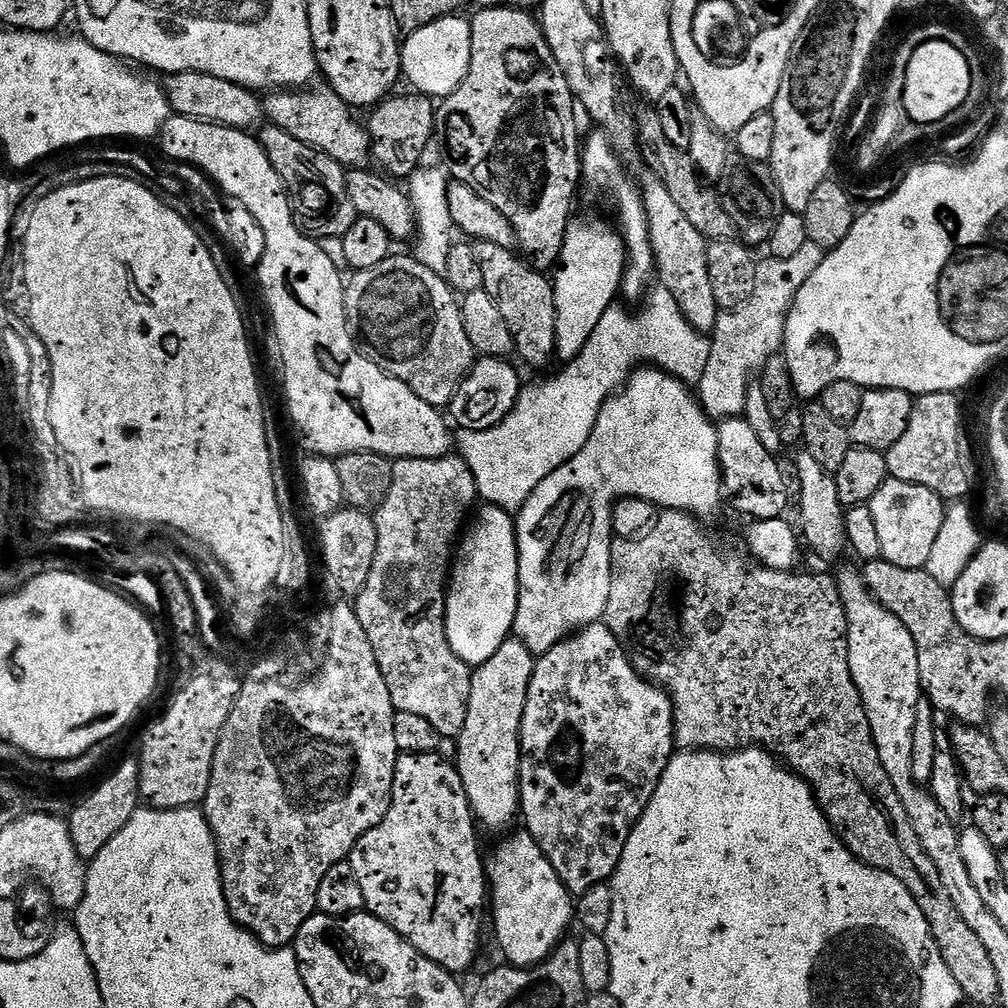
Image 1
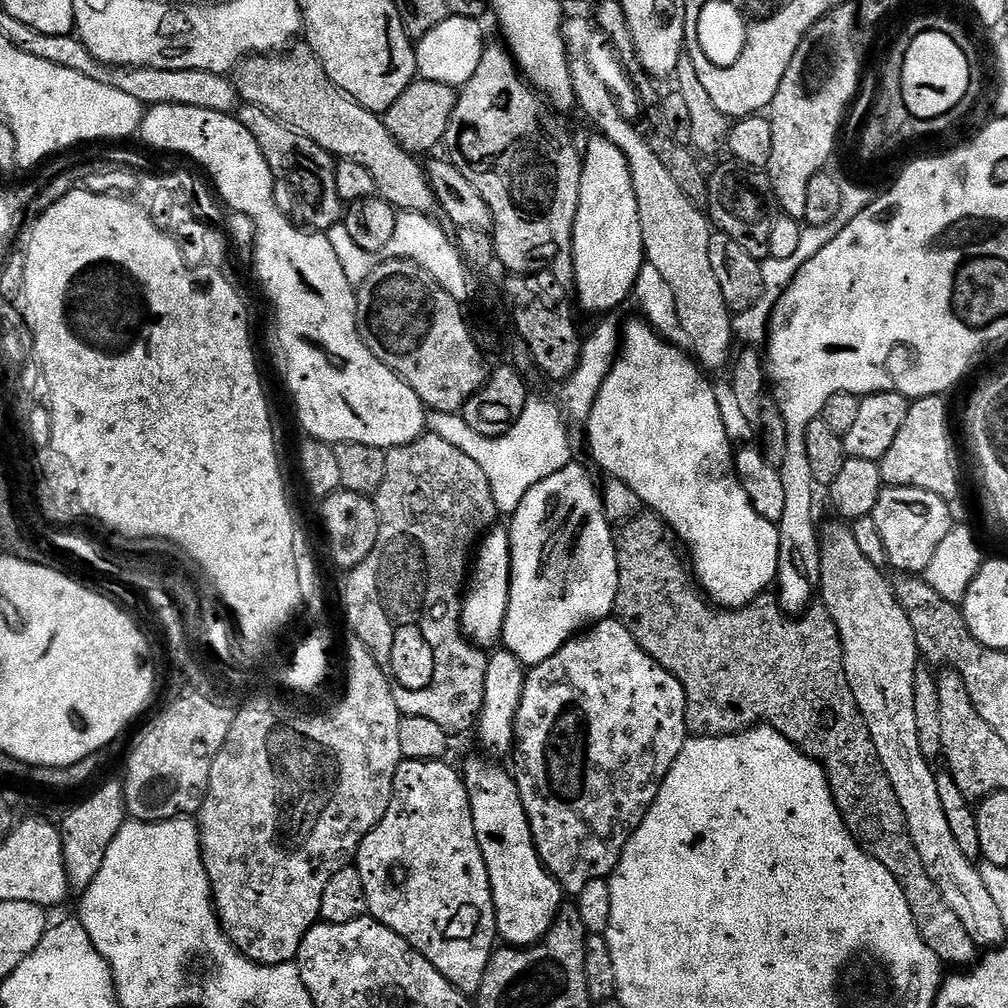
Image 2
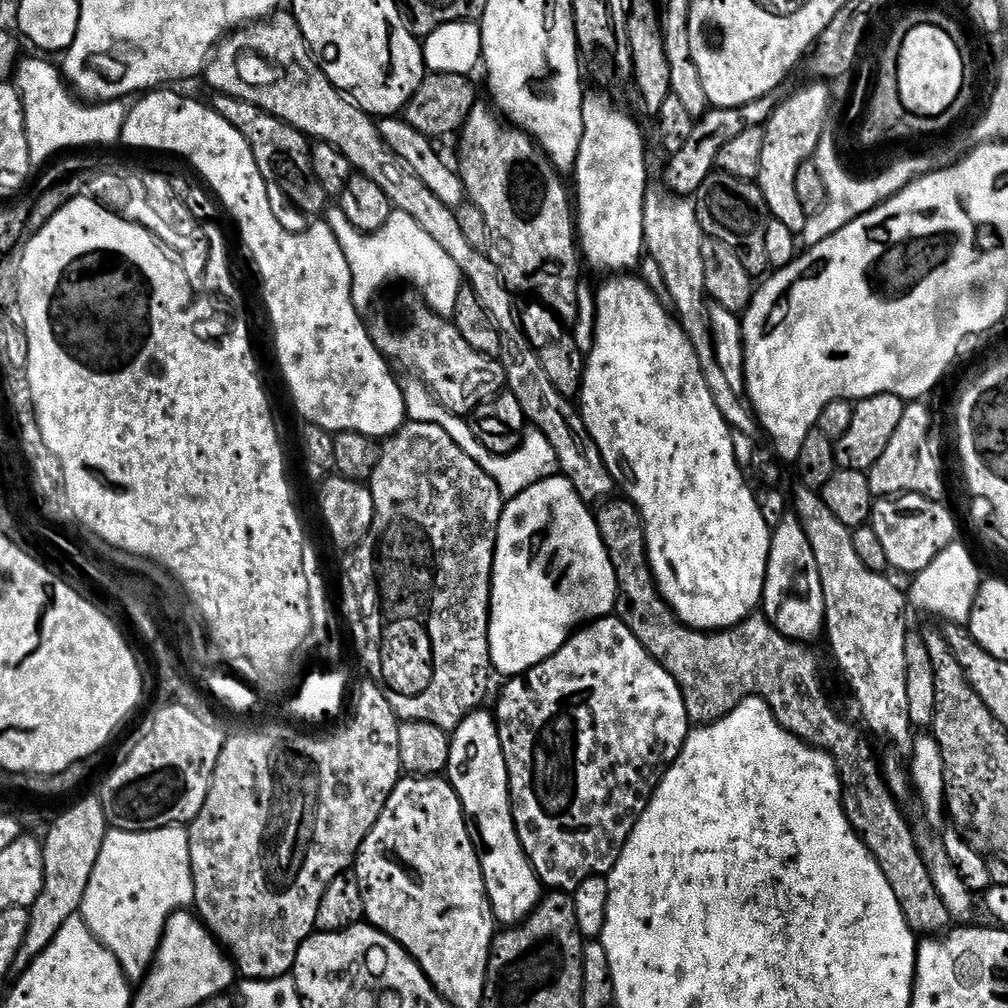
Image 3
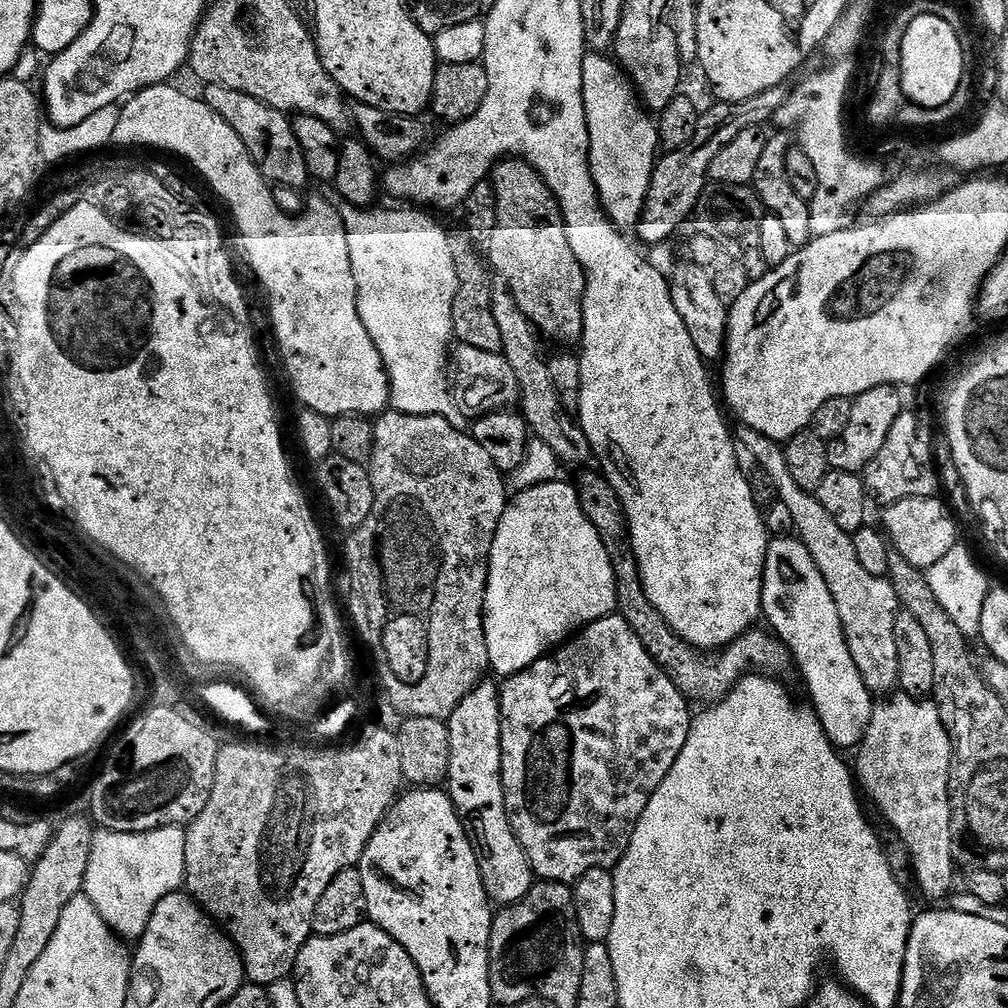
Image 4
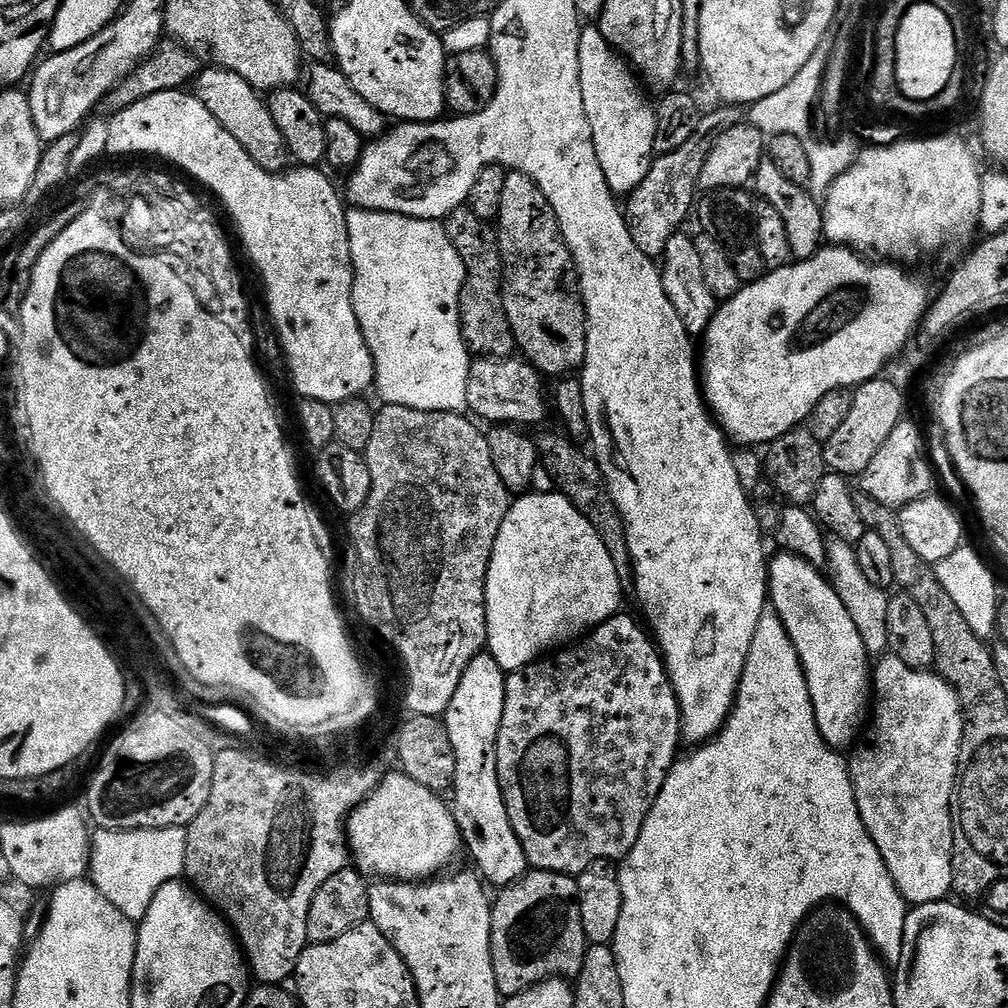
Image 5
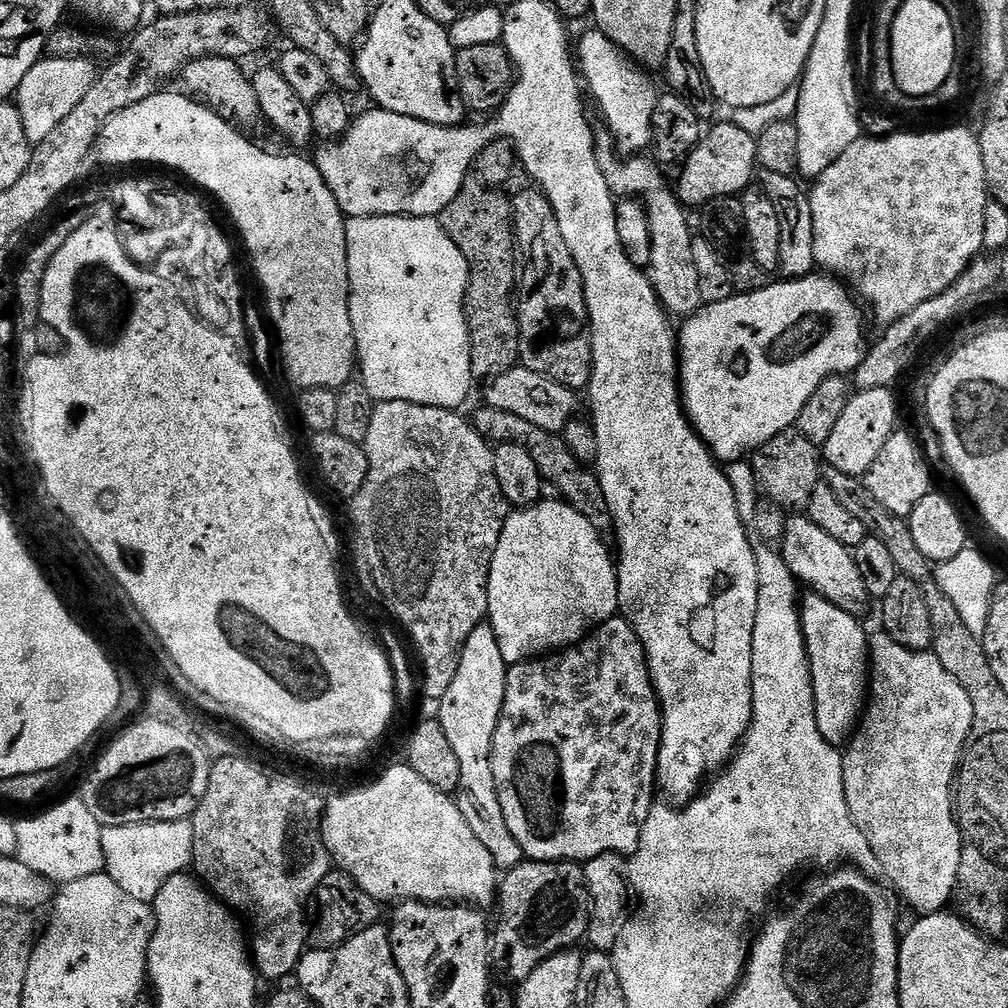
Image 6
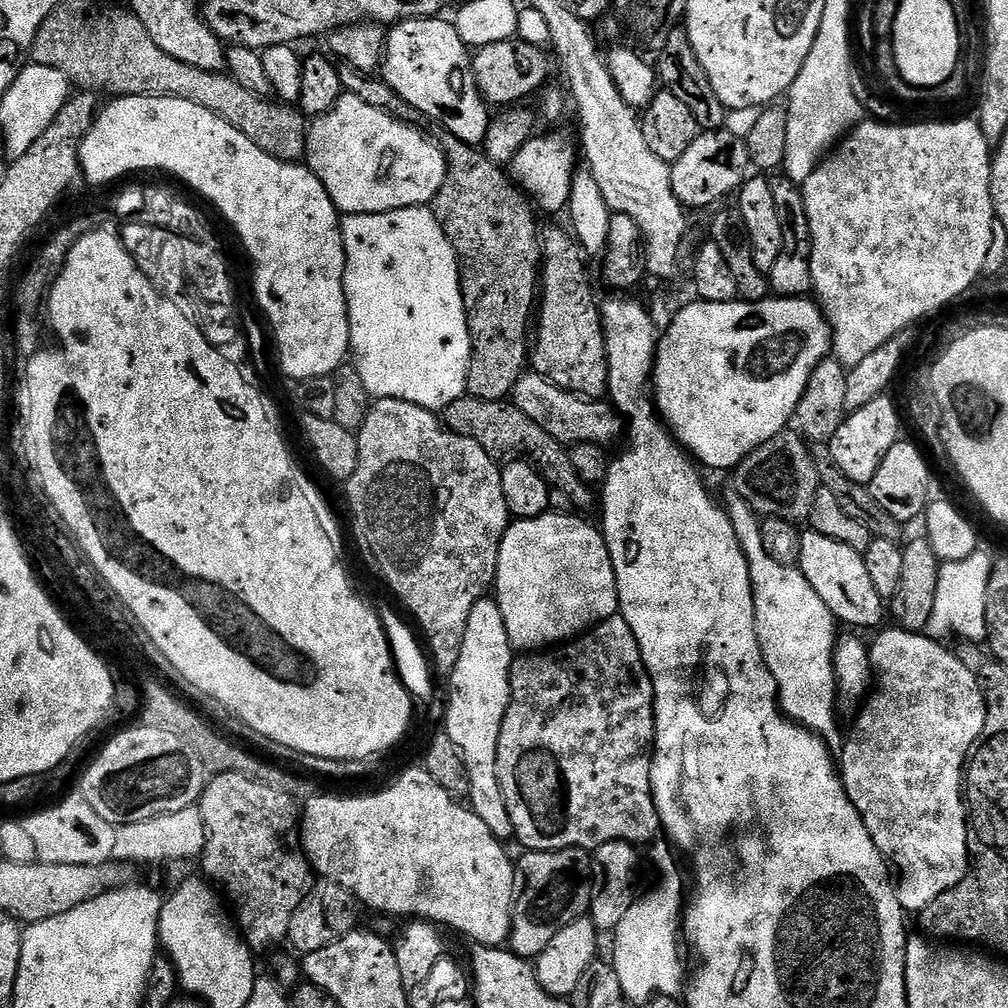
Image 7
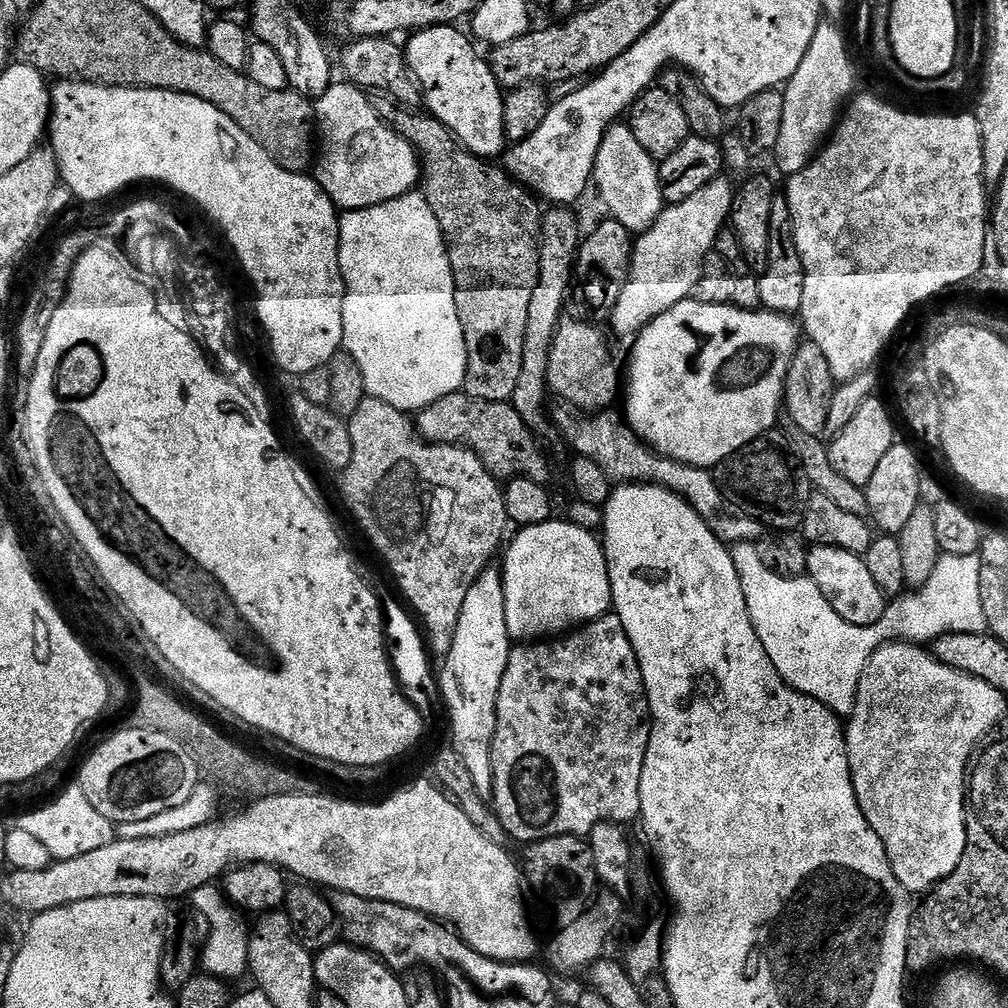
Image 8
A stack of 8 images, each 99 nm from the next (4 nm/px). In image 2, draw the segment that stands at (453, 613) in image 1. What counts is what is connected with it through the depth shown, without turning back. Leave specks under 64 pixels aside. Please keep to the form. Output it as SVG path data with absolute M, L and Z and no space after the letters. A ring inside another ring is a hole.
M496 526L479 541L474 552L474 567L470 572L470 583L462 600L460 626L465 636L477 646L489 646L504 635L504 619L508 613L508 595L512 585L512 537L507 527Z

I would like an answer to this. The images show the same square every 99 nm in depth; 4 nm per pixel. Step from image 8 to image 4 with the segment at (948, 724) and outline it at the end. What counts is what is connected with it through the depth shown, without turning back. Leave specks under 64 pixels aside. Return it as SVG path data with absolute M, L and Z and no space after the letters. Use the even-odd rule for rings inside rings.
M892 694L885 704L877 703L872 710L870 726L855 753L854 776L859 787L872 799L872 804L884 815L884 820L900 835L902 843L912 855L916 884L932 900L940 900L952 888L954 845L952 842L952 811L948 797L948 783L952 773L952 738L942 722L935 703L928 698L907 694Z

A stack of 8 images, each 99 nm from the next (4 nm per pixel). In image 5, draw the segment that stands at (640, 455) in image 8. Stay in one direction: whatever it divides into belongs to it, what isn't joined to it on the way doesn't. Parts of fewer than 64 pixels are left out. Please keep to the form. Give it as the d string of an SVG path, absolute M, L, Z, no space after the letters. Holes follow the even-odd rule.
M476 358L469 363L466 382L468 412L492 426L528 426L540 424L550 416L550 400L544 397L541 373L523 358L489 360ZM541 380L541 381L540 381ZM476 415L476 416L475 416ZM484 419L484 420L483 420Z

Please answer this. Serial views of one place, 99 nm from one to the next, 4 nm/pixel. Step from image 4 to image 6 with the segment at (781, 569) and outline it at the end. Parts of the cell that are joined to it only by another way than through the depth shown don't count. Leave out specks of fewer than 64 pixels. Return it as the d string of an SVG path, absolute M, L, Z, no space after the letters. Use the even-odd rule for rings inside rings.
M815 594L803 597L800 621L812 671L818 730L822 730L822 738L826 738L826 742L847 745L856 735L870 695L869 633L864 633L857 617L846 610L838 610L834 602L826 602L826 598Z

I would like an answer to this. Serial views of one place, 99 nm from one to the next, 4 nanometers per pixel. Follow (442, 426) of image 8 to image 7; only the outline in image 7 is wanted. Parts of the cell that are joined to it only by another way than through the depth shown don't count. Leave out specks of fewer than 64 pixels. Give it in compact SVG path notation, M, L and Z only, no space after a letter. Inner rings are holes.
M462 395L453 402L451 406L443 409L443 423L452 432L462 434L466 438L476 440L486 454L490 454L492 459L500 462L505 458L523 458L532 464L541 474L549 488L560 492L566 499L572 500L576 508L597 507L598 500L592 497L593 489L574 471L574 466L570 463L570 454L565 445L560 444L538 422L531 418L526 418L522 410L518 410L510 402L499 400L479 400L470 395Z

